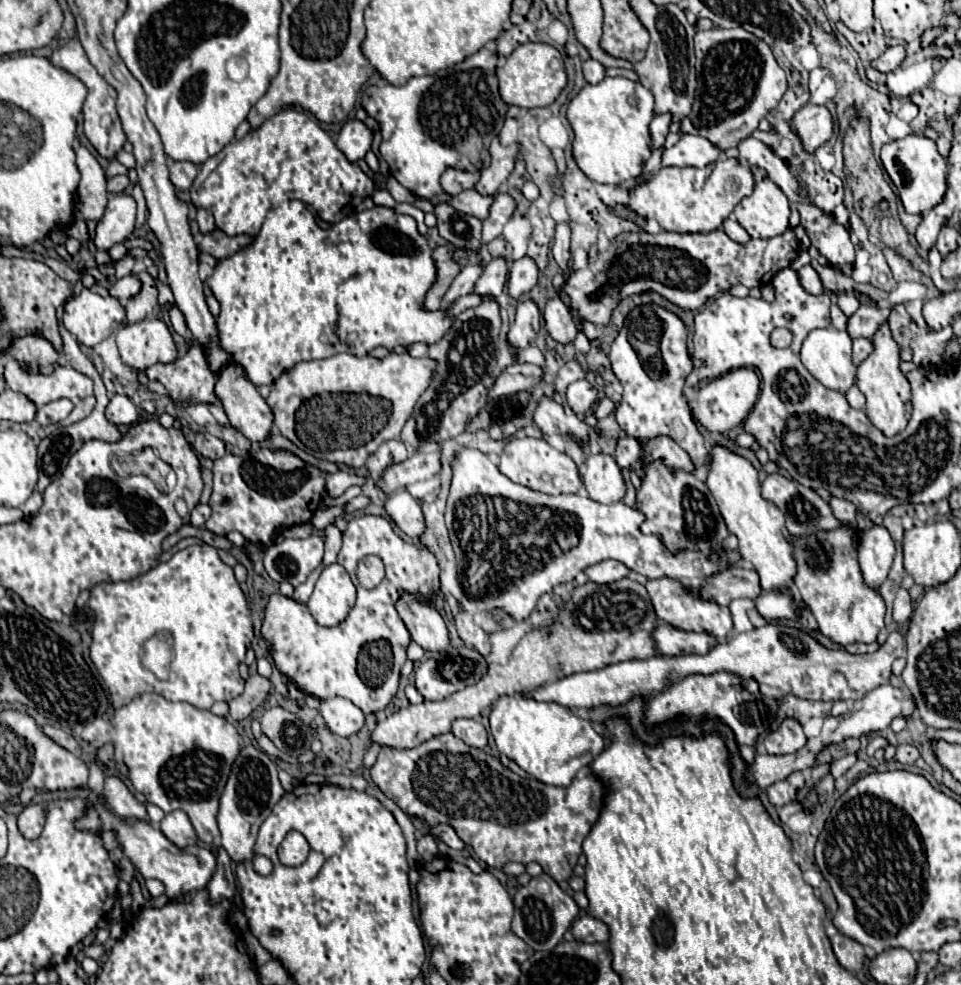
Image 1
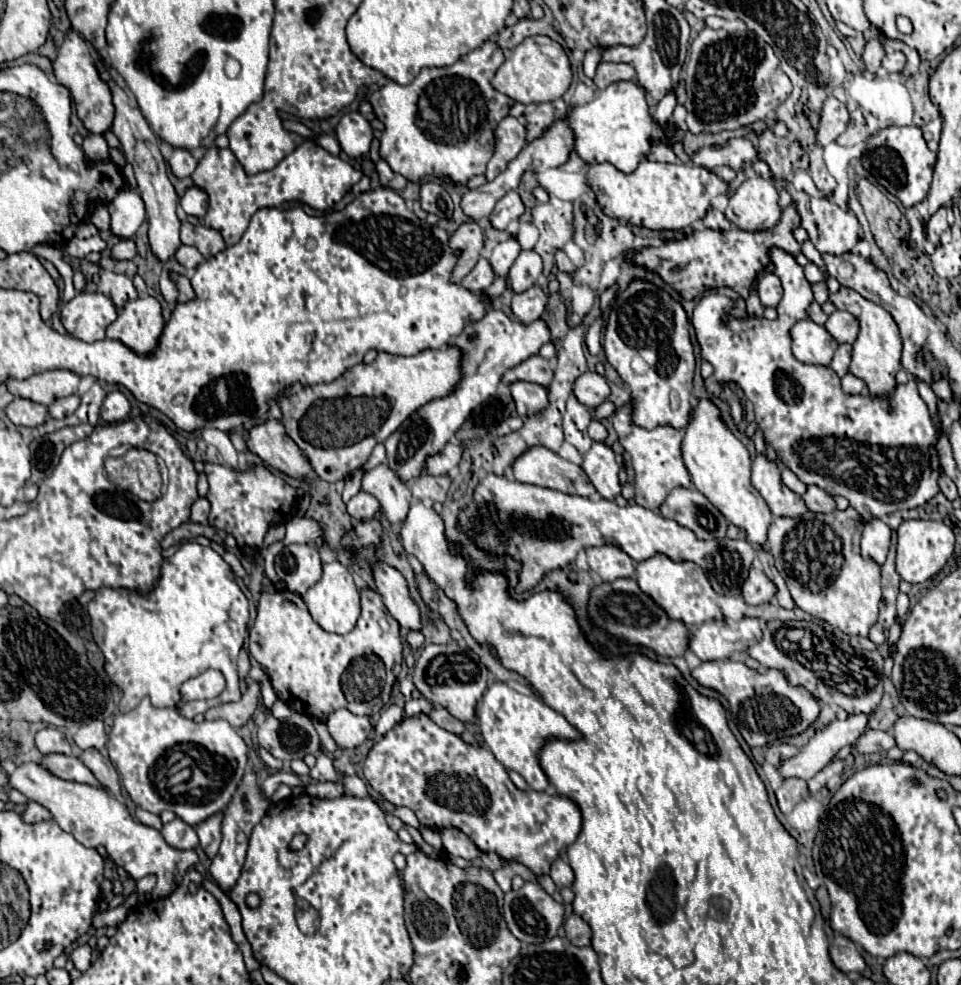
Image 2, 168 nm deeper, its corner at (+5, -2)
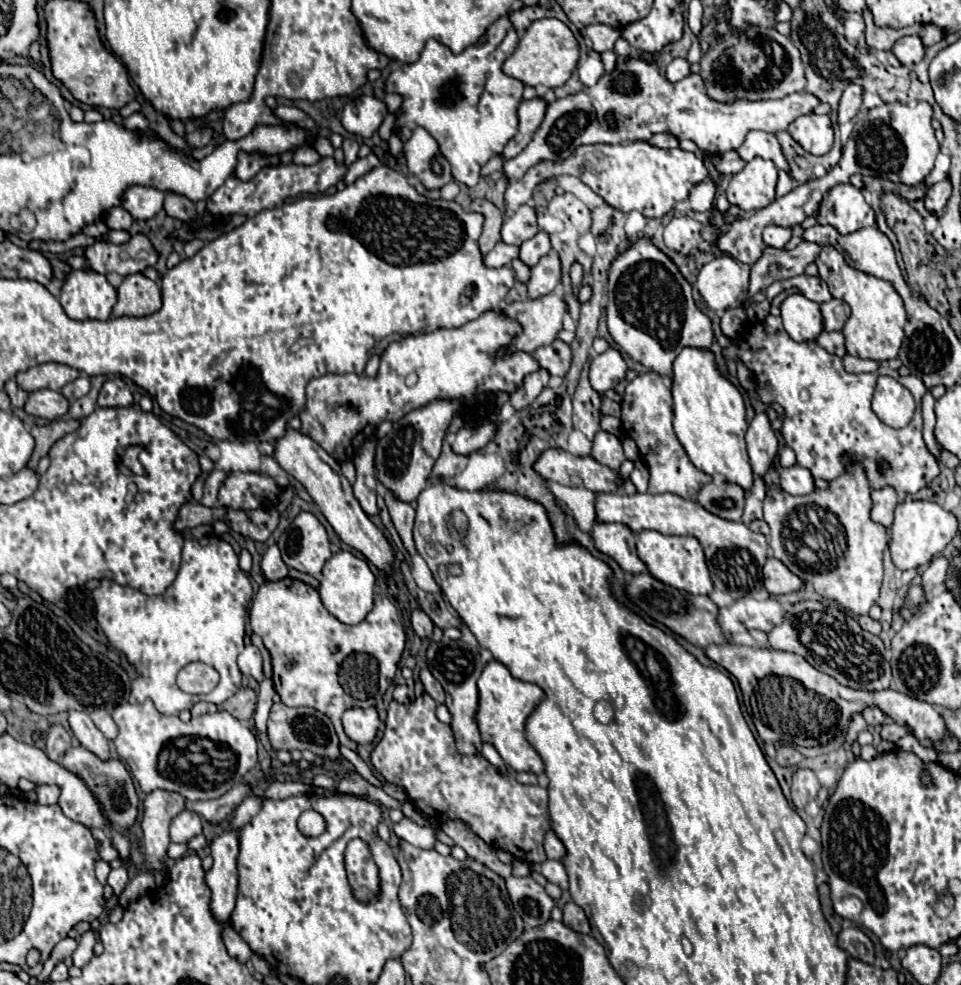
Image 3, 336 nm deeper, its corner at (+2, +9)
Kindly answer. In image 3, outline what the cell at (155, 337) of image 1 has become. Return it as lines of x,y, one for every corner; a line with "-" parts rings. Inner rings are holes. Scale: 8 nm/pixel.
144,273
124,277
118,287
118,303
114,305
112,317
144,317
156,313
162,307
162,295
158,283
148,279

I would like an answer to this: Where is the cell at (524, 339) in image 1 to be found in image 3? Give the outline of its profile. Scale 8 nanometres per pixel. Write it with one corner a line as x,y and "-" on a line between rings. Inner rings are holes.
552,249
548,255
544,255
534,267
532,267
532,277
528,281
528,295
532,299
548,295
556,289
556,285
562,279
562,267
560,267
560,257
556,257
556,251

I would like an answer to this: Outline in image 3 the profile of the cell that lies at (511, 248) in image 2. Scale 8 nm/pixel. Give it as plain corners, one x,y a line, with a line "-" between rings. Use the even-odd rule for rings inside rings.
522,205
514,215
504,219
502,241
510,245
522,245
526,239
538,233
536,209
532,205

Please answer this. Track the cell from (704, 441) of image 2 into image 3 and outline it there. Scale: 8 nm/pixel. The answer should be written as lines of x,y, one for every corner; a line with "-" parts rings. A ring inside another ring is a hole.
684,347
680,351
672,363
672,403
674,431
690,461
708,475
726,475
728,481
748,489
752,485
752,467
744,443
748,429
744,399
738,387
720,373
710,349

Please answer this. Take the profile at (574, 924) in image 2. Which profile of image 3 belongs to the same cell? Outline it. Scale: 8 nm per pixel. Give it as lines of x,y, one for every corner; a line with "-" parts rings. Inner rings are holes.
568,901
566,905
564,905
564,909
562,909
562,913
564,913
564,925
568,925
572,931
576,931
576,933
584,933
584,935
590,935
590,923
588,923
588,919
586,919
586,915
584,915
584,911
576,905
576,903
572,903
572,901

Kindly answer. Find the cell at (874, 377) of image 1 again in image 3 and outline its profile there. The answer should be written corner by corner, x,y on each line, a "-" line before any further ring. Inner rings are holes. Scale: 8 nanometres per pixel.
820,245
820,255
816,257
816,267
820,277
828,283
828,289
834,299
846,301
852,309
846,325
842,327
842,335
846,339
846,351
856,357
874,359
874,361
888,361
898,355
898,349
904,339
904,323
906,323
906,309
902,297
896,293
890,281
872,277
870,273
852,269
840,251
832,245

